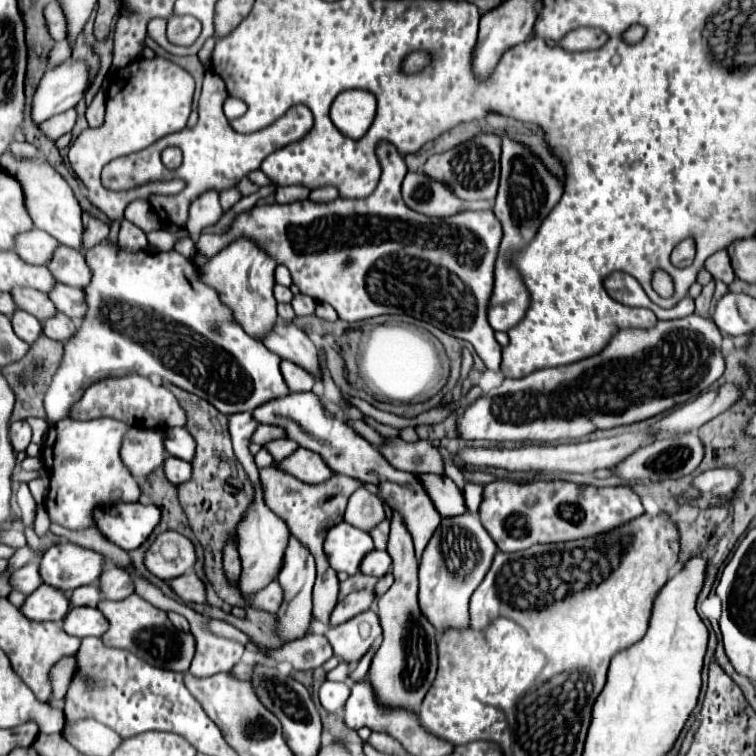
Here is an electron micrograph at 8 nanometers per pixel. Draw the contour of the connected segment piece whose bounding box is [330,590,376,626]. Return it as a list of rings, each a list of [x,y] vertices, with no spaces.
[[[356,590],[352,594],[348,594],[344,600],[340,600],[332,612],[332,618],[330,618],[330,624],[336,626],[336,624],[342,624],[350,618],[354,618],[356,614],[368,610],[376,600],[376,594],[374,590]]]

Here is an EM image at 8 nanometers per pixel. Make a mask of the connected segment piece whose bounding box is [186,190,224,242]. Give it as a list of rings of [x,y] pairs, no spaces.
[[[208,190],[202,196],[198,196],[192,206],[190,206],[190,216],[188,216],[188,232],[194,236],[194,242],[200,234],[200,230],[208,224],[216,224],[222,218],[224,210],[220,208],[218,202],[218,192],[216,190]]]

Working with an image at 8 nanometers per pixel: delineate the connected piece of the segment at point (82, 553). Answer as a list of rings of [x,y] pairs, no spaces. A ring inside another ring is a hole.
[[[62,542],[50,546],[40,560],[40,578],[44,584],[50,584],[62,592],[70,592],[78,586],[98,582],[102,574],[104,558],[102,554],[82,548],[78,544]],[[60,572],[66,572],[68,578],[60,582]]]

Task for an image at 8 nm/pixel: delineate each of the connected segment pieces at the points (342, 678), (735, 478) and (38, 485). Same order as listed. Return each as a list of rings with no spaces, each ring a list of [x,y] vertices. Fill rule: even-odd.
[[[340,662],[334,670],[328,672],[328,680],[336,680],[336,682],[348,682],[350,676],[350,664],[348,662]]]
[[[712,468],[704,474],[700,474],[694,484],[700,490],[700,494],[730,494],[740,486],[742,474],[736,468]]]
[[[44,476],[44,478],[34,478],[34,480],[30,480],[28,482],[28,488],[30,488],[30,492],[32,492],[32,496],[34,496],[34,500],[36,502],[42,502],[44,500],[44,496],[48,494],[48,476]]]

